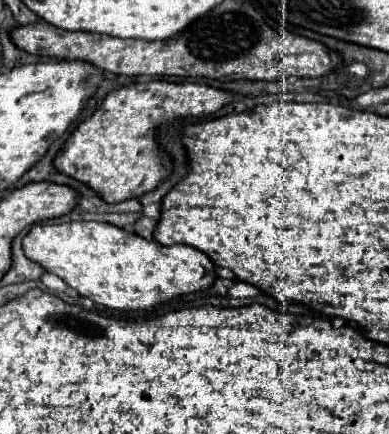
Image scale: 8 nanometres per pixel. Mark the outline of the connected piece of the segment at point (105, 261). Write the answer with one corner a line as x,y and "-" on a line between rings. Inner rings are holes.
107,222
35,224
31,232
23,238
23,250
27,258
41,264
51,274
57,274
59,278
63,278
81,296
87,296
95,304
101,304
111,310
147,310
163,302
169,302
175,296
207,290
217,280
215,262
207,258
207,254
203,254
201,250
185,244
175,244
167,248
155,240
145,240
135,232
127,232

